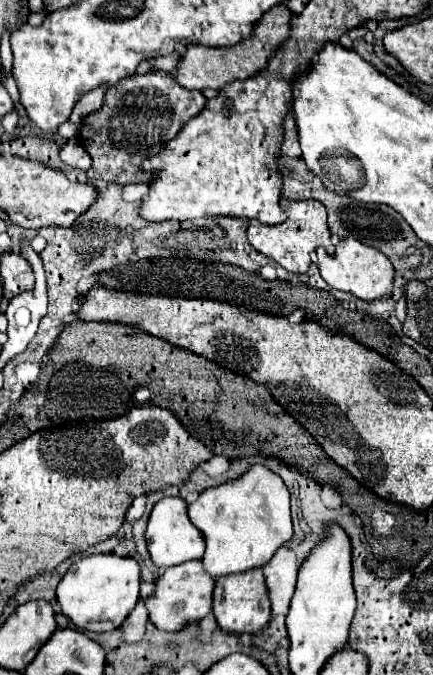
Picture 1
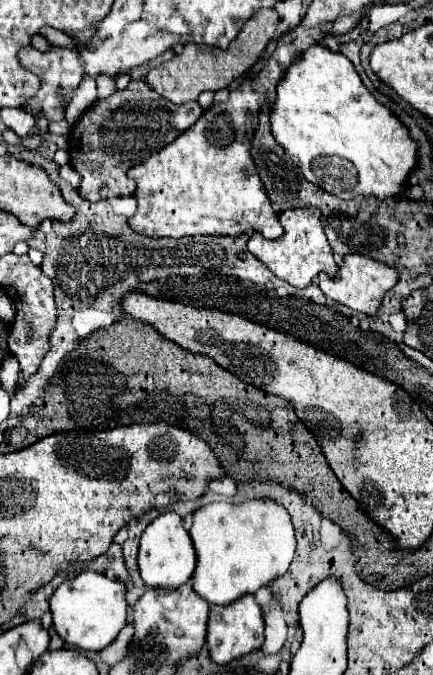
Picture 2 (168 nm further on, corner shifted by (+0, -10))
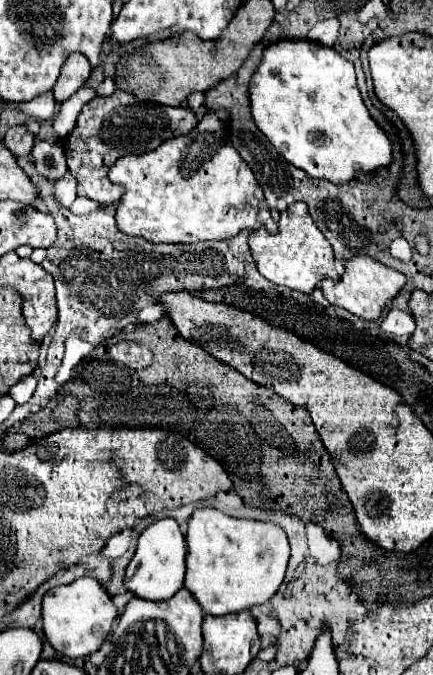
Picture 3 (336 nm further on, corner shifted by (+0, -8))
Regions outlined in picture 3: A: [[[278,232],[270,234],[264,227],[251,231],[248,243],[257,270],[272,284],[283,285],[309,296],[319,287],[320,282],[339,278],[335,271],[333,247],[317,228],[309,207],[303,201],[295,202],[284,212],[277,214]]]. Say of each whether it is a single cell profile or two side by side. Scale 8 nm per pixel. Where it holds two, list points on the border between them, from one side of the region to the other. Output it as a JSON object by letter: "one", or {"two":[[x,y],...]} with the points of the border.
{"A":"one"}

